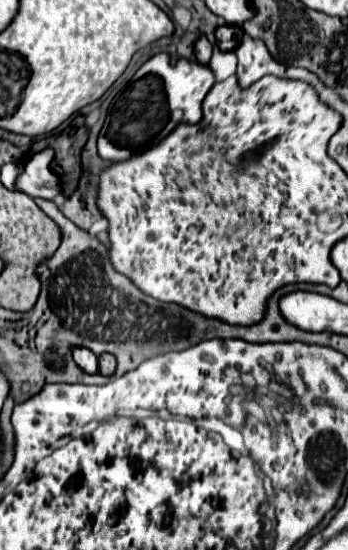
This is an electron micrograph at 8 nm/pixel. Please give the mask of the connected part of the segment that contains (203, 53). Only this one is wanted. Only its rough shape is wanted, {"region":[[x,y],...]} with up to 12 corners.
{"region":[[206,37],[196,41],[194,53],[200,65],[210,63],[212,45]]}

